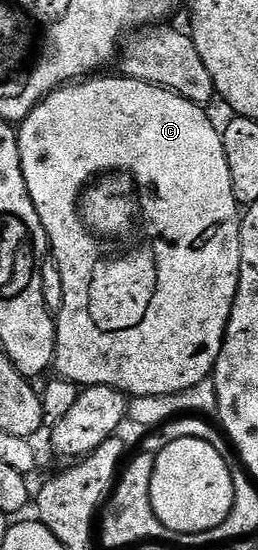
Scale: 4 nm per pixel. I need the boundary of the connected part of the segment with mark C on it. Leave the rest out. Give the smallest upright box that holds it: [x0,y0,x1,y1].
[17,77,242,397]

